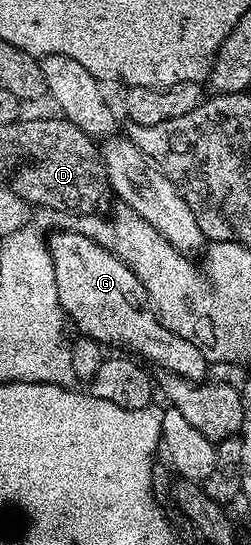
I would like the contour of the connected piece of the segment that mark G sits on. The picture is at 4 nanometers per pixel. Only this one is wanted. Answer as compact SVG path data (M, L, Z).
M75 228L48 235L47 245L55 270L55 288L59 292L59 304L65 311L68 321L72 325L73 322L77 325L78 335L93 338L106 348L118 346L121 349L118 351L140 356L146 363L154 362L155 365L161 366L157 368L162 371L177 374L189 382L199 382L206 377L207 363L203 352L199 352L199 348L195 348L191 340L183 340L183 336L175 336L175 332L168 330L157 319L157 313L153 310L153 305L149 303L143 284L137 279L135 272L131 272L131 268L123 264L123 260L119 260L110 250L95 244L95 240L83 236Z

